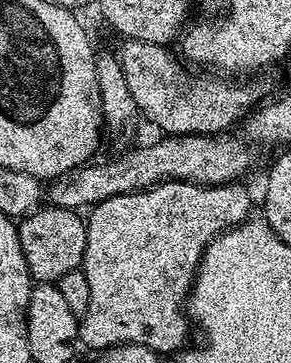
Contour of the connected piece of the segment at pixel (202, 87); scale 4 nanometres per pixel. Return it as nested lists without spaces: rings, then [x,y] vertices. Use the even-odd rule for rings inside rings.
[[[132,38],[126,39],[122,44],[124,46],[117,50],[117,57],[121,72],[125,72],[125,84],[129,84],[129,96],[133,96],[135,109],[142,117],[144,114],[153,125],[160,126],[164,135],[214,136],[230,131],[234,122],[242,123],[268,97],[265,83],[236,80],[215,72],[196,72],[184,65],[178,57],[175,59],[167,46]]]

